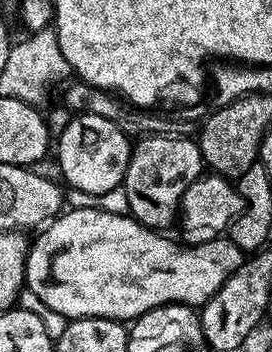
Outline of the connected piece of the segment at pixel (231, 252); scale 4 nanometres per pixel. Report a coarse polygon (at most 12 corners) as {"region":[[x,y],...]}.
{"region":[[66,210],[25,287],[67,321],[200,309],[243,262],[128,214]]}

